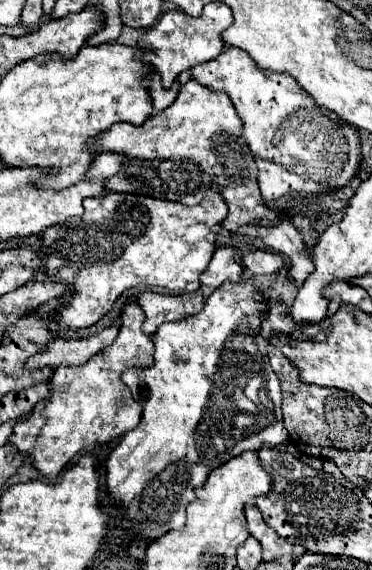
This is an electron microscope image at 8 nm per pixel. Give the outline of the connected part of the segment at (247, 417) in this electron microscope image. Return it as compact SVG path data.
M252 281L222 285L208 297L202 313L158 327L152 337L154 365L150 369L130 367L122 373L122 383L128 385L132 399L142 407L142 417L140 425L128 431L110 453L106 461L106 489L132 529L148 541L184 527L186 505L192 501L194 489L204 485L210 471L244 451L260 449L260 445L278 447L278 443L288 443L282 425L280 381L268 365L268 341L260 335L260 317L266 307L254 295L256 287Z

